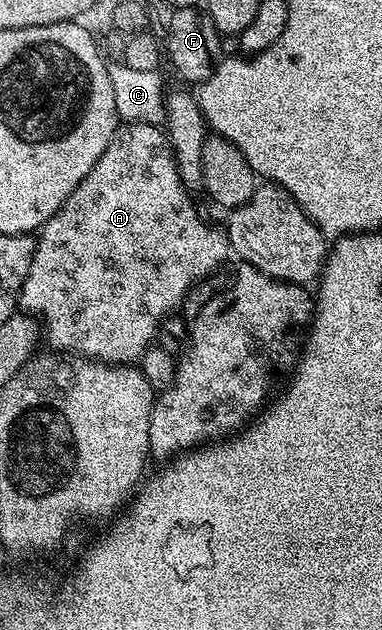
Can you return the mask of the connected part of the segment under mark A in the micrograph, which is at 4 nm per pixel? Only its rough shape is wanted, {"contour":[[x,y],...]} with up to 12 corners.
{"contour":[[123,123],[18,303],[133,365],[228,241],[163,129]]}

